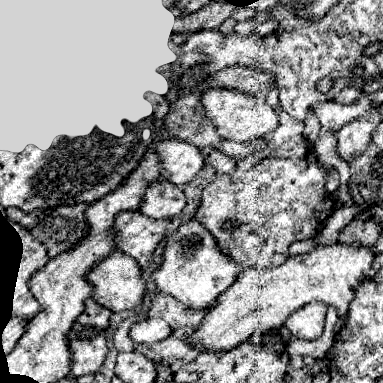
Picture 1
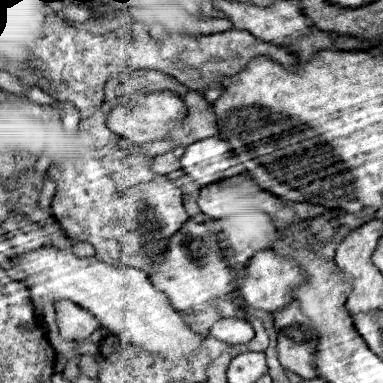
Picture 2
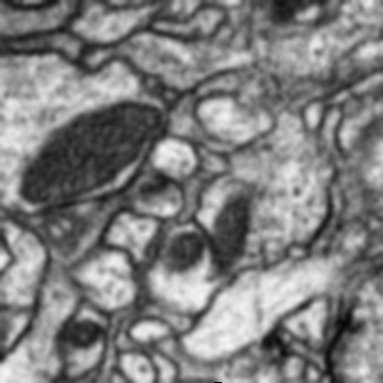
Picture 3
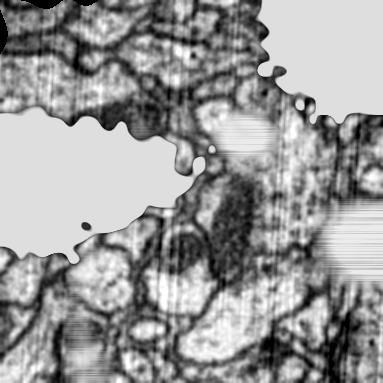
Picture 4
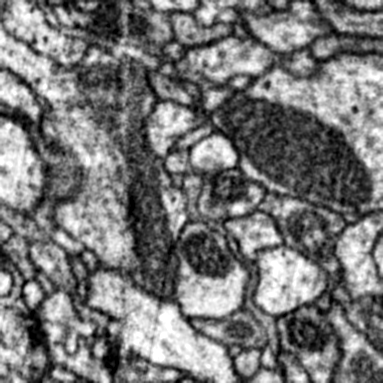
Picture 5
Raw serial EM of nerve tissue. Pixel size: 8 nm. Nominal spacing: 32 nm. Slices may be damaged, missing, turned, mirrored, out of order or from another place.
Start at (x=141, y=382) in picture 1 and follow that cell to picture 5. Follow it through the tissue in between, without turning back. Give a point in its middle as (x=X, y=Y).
(x=247, y=363)

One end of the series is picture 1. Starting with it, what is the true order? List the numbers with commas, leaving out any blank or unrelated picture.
1, 2, 3, 4, 5

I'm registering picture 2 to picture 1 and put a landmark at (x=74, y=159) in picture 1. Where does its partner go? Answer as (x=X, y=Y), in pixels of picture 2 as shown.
(x=308, y=159)

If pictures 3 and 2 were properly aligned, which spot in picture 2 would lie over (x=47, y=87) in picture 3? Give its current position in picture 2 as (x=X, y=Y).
(x=335, y=87)

